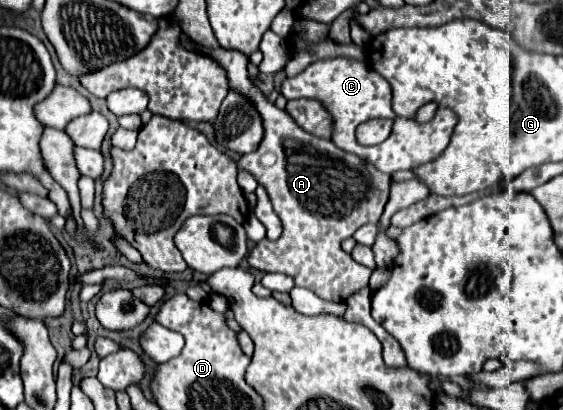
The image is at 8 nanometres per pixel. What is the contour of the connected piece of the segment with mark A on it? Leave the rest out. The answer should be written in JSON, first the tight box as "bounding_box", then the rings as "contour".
{"bounding_box":[182,42,416,302],"contour":[[[182,42],[182,46],[190,52],[200,52],[212,58],[220,68],[224,68],[228,88],[252,100],[252,106],[262,118],[264,138],[258,150],[238,160],[238,170],[250,172],[258,186],[264,186],[272,200],[274,212],[282,220],[282,236],[280,240],[264,238],[258,242],[246,258],[248,268],[260,272],[282,272],[294,278],[296,286],[308,288],[316,296],[332,302],[344,302],[356,290],[368,286],[372,270],[354,262],[352,256],[340,248],[340,244],[360,226],[380,220],[388,202],[392,178],[412,180],[416,174],[410,170],[396,172],[392,176],[382,172],[366,172],[362,158],[336,148],[336,144],[330,140],[322,140],[304,132],[292,120],[292,116],[282,110],[286,106],[284,96],[278,96],[274,102],[280,108],[278,110],[248,78],[248,58],[240,56],[240,52],[226,52],[222,48],[210,50],[194,42]]]}

